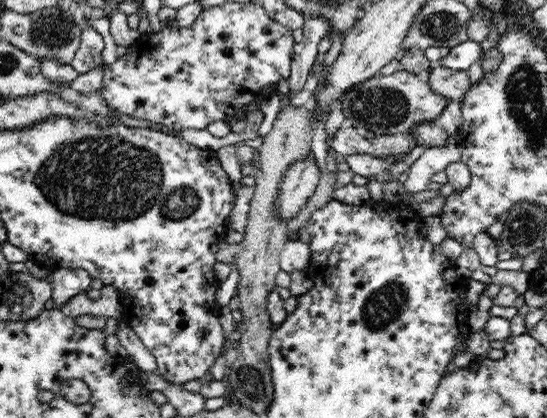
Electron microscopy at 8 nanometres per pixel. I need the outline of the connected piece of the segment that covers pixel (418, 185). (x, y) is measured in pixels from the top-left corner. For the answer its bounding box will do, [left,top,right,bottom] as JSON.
[404,137,462,193]

